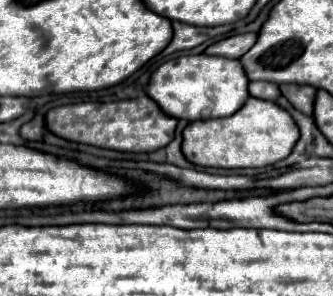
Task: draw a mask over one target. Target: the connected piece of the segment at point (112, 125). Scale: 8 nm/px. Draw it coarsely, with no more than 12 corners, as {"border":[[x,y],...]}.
{"border":[[151,97],[71,103],[45,115],[67,141],[149,153],[179,121]]}

